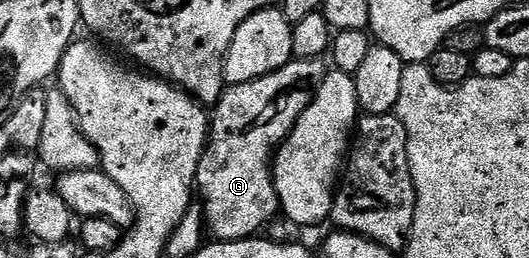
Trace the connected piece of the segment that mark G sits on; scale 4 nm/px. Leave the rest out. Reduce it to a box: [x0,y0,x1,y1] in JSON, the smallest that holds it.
[195,59,329,240]

